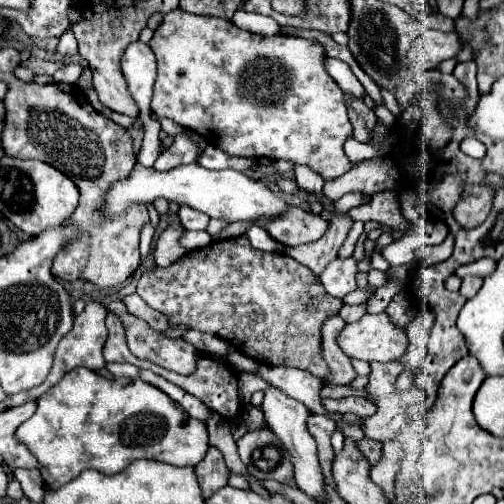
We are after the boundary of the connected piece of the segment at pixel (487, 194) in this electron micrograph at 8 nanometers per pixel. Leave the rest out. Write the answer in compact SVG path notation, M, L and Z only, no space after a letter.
M466 185L464 197L454 209L456 221L466 229L482 225L482 221L488 217L492 209L492 197L494 191L488 189L486 185Z

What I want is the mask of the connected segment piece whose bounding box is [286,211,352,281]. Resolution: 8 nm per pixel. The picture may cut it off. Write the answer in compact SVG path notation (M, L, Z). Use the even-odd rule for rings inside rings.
M322 211L322 217L330 221L328 231L314 243L304 243L300 247L286 247L286 253L296 259L298 263L306 265L314 275L316 281L320 281L320 271L338 257L338 249L344 243L352 221L342 213L342 215L332 215L330 211Z

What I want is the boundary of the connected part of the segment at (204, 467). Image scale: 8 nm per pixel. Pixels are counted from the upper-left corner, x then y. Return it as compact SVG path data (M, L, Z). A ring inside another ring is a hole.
M210 447L206 457L196 465L196 475L200 481L200 487L204 491L204 497L214 495L216 489L224 487L230 477L230 469L224 463L222 453L216 447Z

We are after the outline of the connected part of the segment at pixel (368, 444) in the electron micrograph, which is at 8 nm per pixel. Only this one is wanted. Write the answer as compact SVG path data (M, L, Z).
M360 439L358 443L358 449L364 453L364 457L370 461L370 465L374 465L378 459L380 459L380 441L374 441L374 439Z

